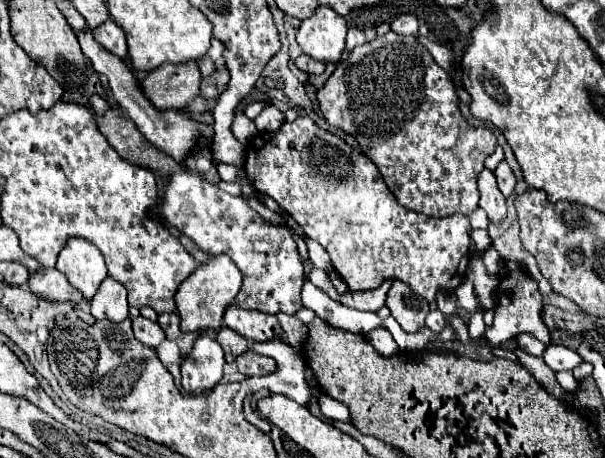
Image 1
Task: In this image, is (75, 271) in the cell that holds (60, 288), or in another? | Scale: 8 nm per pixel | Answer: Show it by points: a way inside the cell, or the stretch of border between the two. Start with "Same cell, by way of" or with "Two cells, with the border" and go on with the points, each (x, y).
Two cells, with the border (56, 267), (77, 290), (80, 290), (80, 293), (83, 293), (87, 303)

